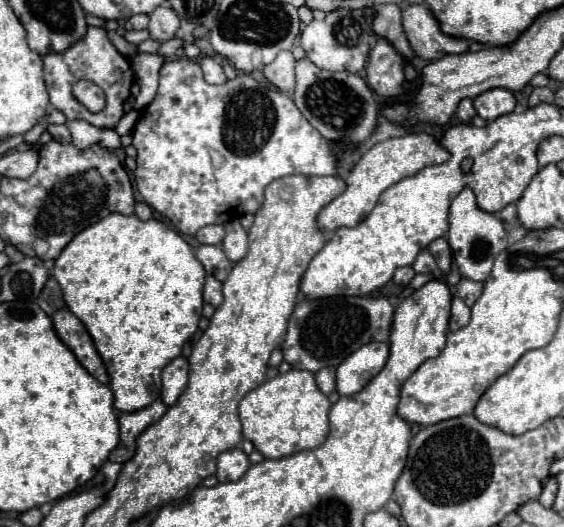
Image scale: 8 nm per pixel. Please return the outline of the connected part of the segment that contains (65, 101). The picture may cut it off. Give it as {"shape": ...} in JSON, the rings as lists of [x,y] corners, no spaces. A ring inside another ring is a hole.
{"shape":[[[90,26],[84,40],[76,42],[66,52],[44,56],[44,80],[46,80],[46,88],[50,94],[50,104],[56,110],[64,112],[64,116],[68,120],[86,120],[100,128],[112,128],[124,114],[124,102],[128,100],[130,86],[134,82],[134,70],[132,70],[130,62],[112,46],[106,30]],[[78,80],[90,80],[104,90],[104,96],[106,96],[104,110],[90,112],[72,96],[72,86]]]}

